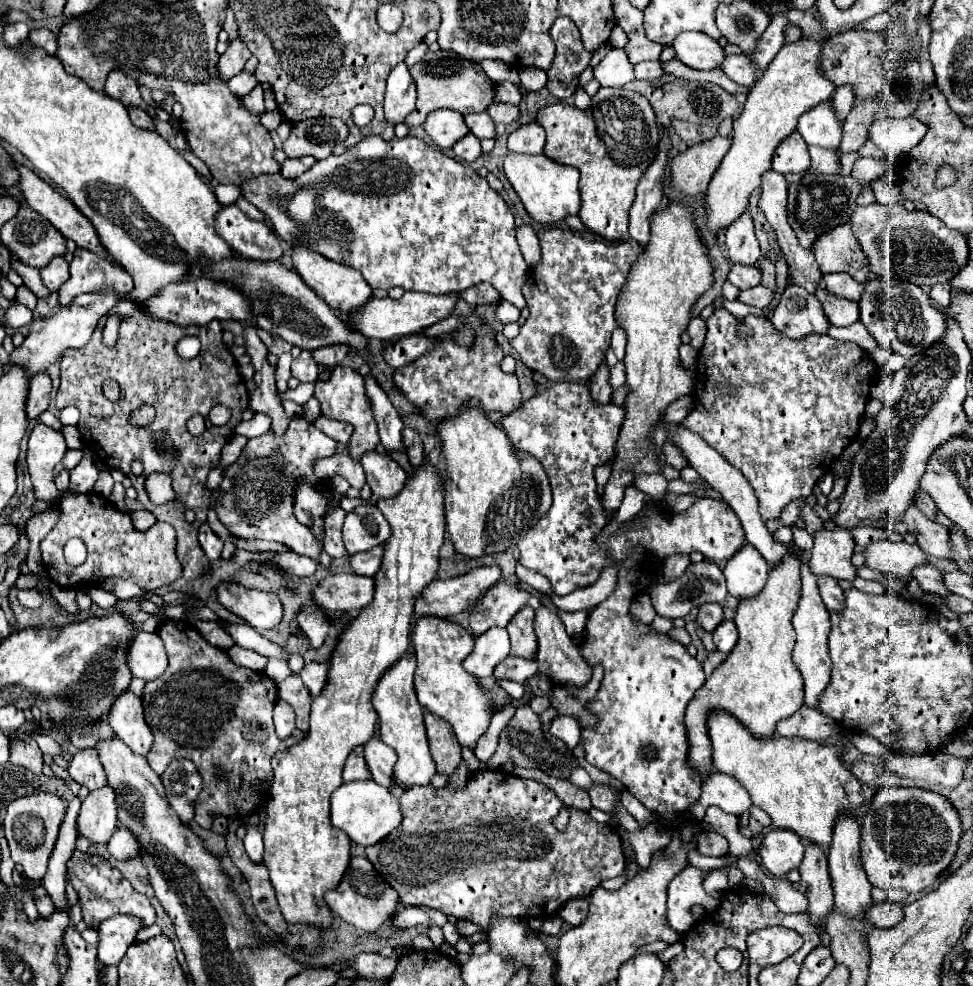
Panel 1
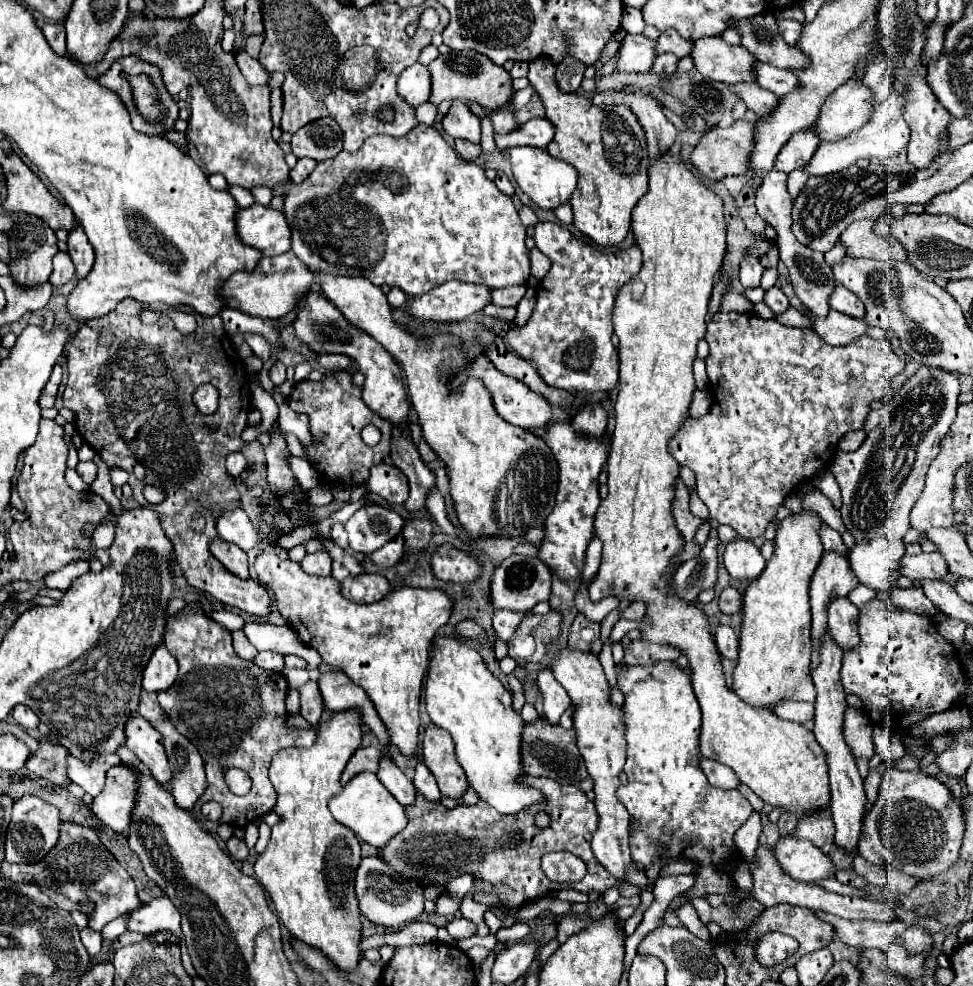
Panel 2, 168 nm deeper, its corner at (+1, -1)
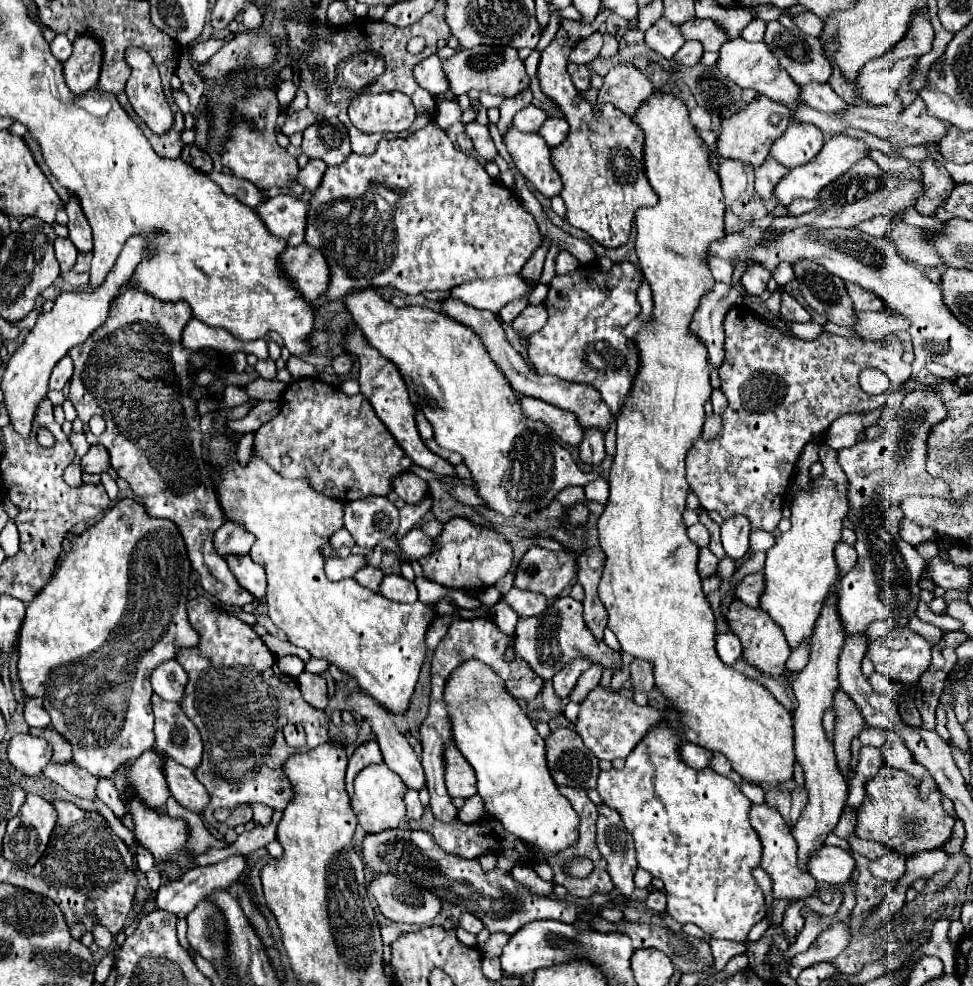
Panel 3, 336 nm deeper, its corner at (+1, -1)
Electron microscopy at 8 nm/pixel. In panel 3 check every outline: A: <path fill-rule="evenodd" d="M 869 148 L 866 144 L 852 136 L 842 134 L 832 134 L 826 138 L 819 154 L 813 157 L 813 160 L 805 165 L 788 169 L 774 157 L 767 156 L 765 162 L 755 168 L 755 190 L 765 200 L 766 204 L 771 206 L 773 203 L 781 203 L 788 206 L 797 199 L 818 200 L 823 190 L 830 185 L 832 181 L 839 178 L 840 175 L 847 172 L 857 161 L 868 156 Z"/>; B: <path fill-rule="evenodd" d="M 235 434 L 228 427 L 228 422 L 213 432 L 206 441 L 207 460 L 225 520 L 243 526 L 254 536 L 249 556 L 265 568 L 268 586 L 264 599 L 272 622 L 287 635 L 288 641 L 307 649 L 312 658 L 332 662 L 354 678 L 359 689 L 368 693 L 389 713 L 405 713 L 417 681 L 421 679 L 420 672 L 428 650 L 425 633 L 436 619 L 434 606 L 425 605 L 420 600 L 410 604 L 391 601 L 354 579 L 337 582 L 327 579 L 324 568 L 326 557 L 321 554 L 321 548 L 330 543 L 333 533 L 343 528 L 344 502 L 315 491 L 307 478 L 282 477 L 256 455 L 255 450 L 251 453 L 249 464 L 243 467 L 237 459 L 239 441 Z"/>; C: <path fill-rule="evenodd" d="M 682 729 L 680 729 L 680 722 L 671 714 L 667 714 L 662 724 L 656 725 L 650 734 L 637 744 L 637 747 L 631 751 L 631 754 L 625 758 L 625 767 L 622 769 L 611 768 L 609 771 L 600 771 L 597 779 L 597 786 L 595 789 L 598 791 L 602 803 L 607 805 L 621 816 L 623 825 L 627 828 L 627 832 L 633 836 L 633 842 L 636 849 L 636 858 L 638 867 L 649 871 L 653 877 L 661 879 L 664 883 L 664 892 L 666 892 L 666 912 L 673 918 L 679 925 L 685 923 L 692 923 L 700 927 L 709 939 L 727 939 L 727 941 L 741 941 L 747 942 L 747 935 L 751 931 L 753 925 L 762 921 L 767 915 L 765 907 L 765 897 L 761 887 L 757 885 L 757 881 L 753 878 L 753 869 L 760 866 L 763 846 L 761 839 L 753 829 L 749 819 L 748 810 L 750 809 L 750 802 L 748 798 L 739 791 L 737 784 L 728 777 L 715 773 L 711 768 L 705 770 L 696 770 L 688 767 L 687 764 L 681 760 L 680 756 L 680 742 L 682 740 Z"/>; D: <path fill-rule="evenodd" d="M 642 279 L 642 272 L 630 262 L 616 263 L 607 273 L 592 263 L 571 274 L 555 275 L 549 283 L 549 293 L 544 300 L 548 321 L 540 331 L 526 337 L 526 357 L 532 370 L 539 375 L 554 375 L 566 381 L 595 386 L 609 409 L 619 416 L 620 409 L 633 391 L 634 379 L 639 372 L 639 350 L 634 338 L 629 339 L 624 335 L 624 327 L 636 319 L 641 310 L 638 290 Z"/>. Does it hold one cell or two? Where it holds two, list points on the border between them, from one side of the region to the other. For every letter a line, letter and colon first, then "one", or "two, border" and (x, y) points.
A: two, border (789, 169), (774, 187), (773, 199), (775, 202)
B: one
C: one
D: one

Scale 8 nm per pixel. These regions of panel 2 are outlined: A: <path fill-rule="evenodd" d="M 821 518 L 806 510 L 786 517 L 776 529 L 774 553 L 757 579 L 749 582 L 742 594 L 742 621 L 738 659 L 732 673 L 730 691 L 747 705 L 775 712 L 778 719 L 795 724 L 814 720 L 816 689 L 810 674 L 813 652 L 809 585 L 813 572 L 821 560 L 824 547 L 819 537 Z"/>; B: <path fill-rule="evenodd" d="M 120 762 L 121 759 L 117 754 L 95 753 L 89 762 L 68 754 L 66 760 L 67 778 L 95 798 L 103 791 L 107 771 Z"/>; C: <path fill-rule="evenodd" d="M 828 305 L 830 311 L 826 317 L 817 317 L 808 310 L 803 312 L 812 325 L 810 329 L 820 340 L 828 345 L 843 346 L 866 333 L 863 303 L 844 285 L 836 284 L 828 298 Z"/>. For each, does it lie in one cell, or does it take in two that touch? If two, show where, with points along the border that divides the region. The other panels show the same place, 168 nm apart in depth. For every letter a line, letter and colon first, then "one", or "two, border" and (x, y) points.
A: two, border (813, 704), (808, 701), (783, 700), (773, 710)
B: one
C: two, border (830, 309), (832, 308), (863, 320)

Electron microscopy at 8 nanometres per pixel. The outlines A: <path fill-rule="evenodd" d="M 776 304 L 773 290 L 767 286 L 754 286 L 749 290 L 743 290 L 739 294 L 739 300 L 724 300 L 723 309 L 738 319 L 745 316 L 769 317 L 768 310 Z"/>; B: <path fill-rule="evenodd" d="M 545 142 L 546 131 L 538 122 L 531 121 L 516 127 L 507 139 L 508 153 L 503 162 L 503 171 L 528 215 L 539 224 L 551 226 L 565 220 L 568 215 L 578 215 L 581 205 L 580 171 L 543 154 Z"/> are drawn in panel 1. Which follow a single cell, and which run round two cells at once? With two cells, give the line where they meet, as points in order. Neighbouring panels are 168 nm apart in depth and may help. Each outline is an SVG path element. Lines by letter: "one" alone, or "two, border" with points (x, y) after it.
A: two, border (738, 301), (753, 306), (767, 310)
B: two, border (508, 152), (525, 153), (542, 153)

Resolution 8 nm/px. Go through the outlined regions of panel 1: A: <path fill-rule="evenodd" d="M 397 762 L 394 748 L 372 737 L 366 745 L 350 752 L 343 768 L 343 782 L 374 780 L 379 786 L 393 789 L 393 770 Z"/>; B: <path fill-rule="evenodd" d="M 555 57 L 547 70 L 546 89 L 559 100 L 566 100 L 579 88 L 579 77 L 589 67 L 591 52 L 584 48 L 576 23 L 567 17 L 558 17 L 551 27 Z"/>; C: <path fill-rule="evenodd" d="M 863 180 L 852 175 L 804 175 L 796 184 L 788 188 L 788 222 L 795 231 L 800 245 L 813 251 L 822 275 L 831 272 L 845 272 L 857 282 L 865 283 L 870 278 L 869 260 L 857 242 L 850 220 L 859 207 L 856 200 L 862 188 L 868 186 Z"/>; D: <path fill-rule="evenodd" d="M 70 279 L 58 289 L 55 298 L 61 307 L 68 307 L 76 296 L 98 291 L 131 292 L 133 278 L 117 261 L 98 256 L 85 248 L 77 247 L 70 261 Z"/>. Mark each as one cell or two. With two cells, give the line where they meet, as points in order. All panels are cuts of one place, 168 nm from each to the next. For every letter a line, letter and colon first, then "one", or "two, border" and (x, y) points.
A: two, border (364, 745), (363, 755), (371, 778)
B: one
C: two, border (848, 223), (844, 222), (836, 225), (821, 235), (813, 243), (813, 250)
D: one

